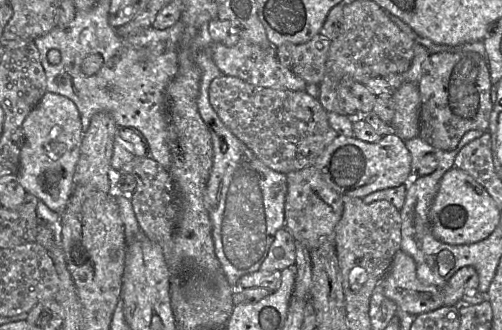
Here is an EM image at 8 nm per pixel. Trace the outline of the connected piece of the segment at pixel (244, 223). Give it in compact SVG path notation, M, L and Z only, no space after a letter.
M204 23L193 39L191 46L194 61L201 71L200 89L197 98L198 111L210 131L213 146L213 164L206 186L205 205L213 223L215 254L234 292L242 276L260 270L276 232L284 227L287 176L285 173L272 170L258 159L222 122L210 104L208 96L210 82L222 75L210 56L209 46L212 42L213 40L208 32L208 23Z

